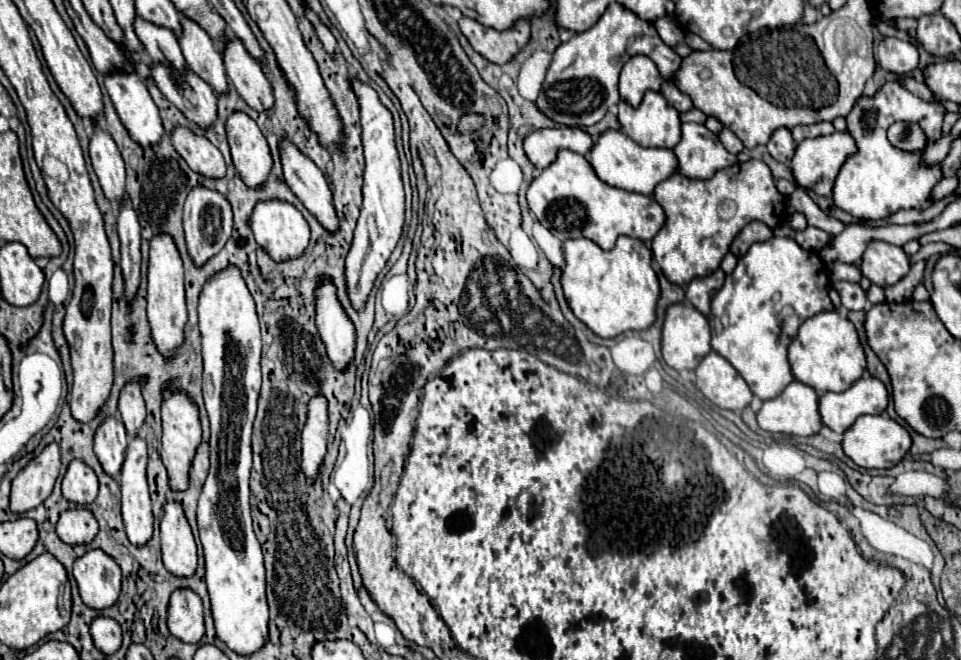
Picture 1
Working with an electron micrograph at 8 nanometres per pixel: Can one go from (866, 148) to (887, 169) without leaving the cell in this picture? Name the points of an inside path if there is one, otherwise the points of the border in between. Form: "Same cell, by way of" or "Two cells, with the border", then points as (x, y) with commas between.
Same cell, by way of (880, 152)

